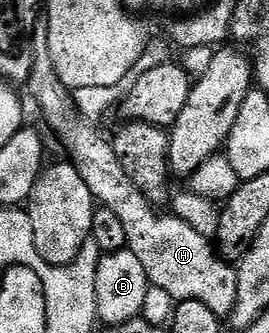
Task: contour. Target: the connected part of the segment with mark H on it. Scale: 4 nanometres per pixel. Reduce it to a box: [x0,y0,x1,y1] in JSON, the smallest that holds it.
[26,30,238,317]

